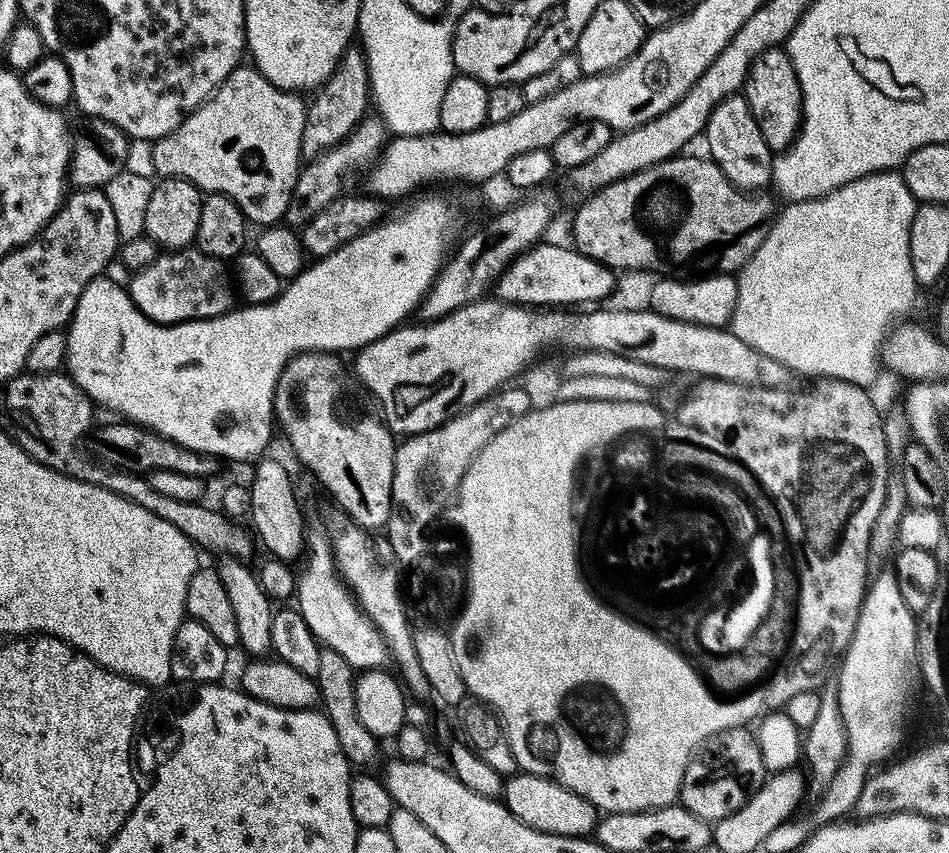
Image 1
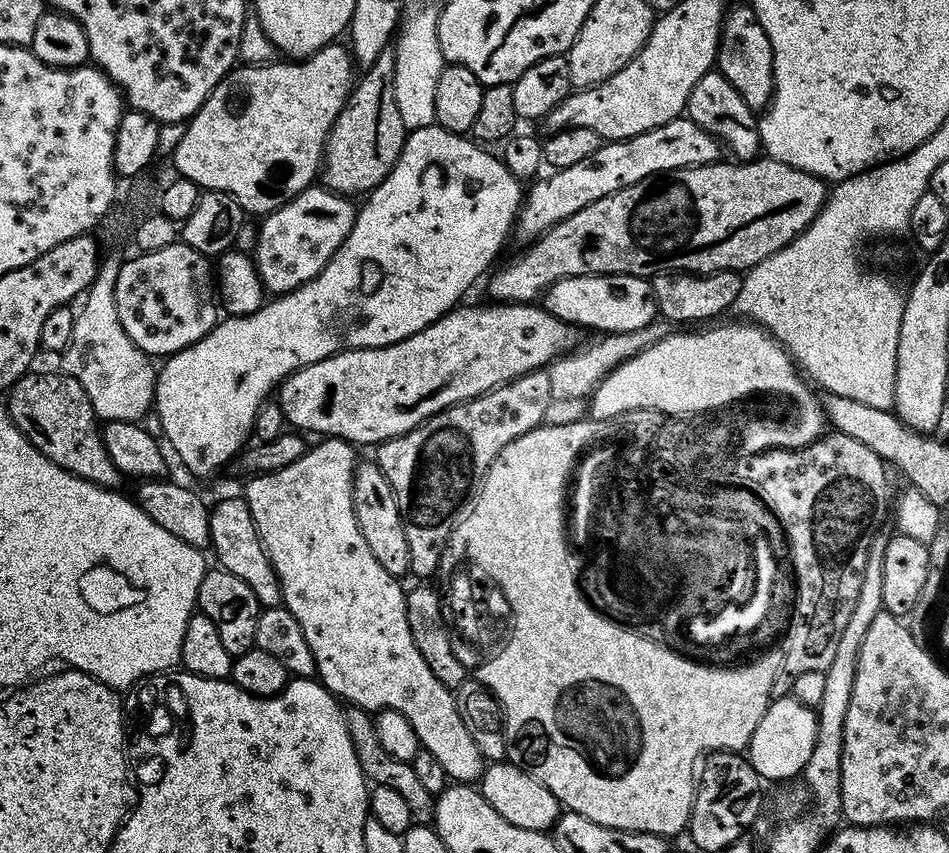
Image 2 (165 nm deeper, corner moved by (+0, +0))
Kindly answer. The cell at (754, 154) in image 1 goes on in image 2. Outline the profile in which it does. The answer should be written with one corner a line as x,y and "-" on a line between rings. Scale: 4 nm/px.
719,70
702,74
694,90
690,90
690,98
686,109
686,116
694,121
704,131
708,131
714,139
740,162
755,160
761,155
760,121
757,113
746,102
742,102
742,94
730,86
730,82

